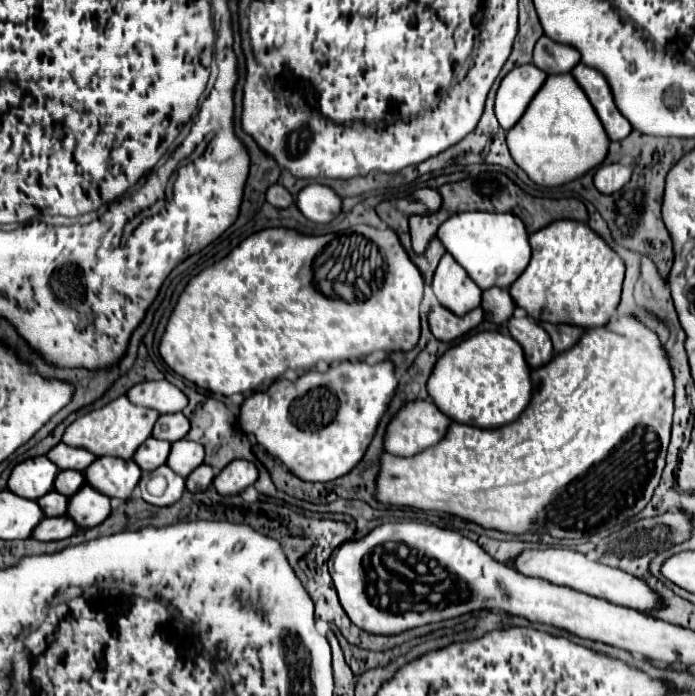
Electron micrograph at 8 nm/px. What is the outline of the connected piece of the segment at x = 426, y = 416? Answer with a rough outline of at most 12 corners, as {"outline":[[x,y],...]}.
{"outline":[[430,400],[406,404],[384,448],[416,456],[436,446],[452,420]]}

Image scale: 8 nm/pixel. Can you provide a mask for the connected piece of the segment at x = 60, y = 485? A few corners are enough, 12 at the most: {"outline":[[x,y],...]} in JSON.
{"outline":[[60,470],[56,490],[76,494],[84,484],[82,472]]}

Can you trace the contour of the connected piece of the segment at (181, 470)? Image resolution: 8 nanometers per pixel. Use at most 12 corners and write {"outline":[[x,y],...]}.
{"outline":[[192,440],[172,444],[168,466],[190,476],[204,462],[204,446]]}

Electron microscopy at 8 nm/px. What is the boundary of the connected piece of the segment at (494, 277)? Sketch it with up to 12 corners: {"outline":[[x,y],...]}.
{"outline":[[454,214],[436,236],[482,290],[530,262],[514,214]]}

